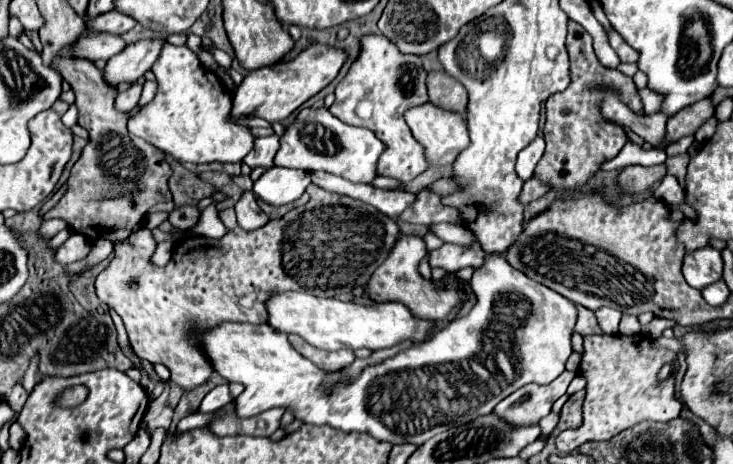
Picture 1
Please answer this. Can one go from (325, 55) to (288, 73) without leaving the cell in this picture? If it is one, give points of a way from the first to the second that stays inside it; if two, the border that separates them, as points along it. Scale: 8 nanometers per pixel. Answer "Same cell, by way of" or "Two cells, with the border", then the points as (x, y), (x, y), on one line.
Same cell, by way of (305, 66)

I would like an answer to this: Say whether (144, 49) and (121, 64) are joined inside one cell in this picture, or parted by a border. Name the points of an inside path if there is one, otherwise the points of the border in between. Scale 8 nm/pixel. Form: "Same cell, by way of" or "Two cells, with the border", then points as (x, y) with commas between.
Same cell, by way of (132, 56)

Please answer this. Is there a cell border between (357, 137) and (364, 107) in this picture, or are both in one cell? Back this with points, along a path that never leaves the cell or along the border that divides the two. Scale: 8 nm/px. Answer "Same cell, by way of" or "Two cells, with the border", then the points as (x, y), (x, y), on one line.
Two cells, with the border (329, 109), (339, 120), (351, 126), (368, 128), (379, 137), (379, 140), (383, 141), (384, 152), (379, 158), (376, 169), (378, 176)

